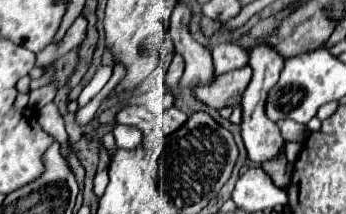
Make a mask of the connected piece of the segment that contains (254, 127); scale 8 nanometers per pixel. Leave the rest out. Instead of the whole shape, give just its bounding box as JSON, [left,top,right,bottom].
[240,46,284,166]

